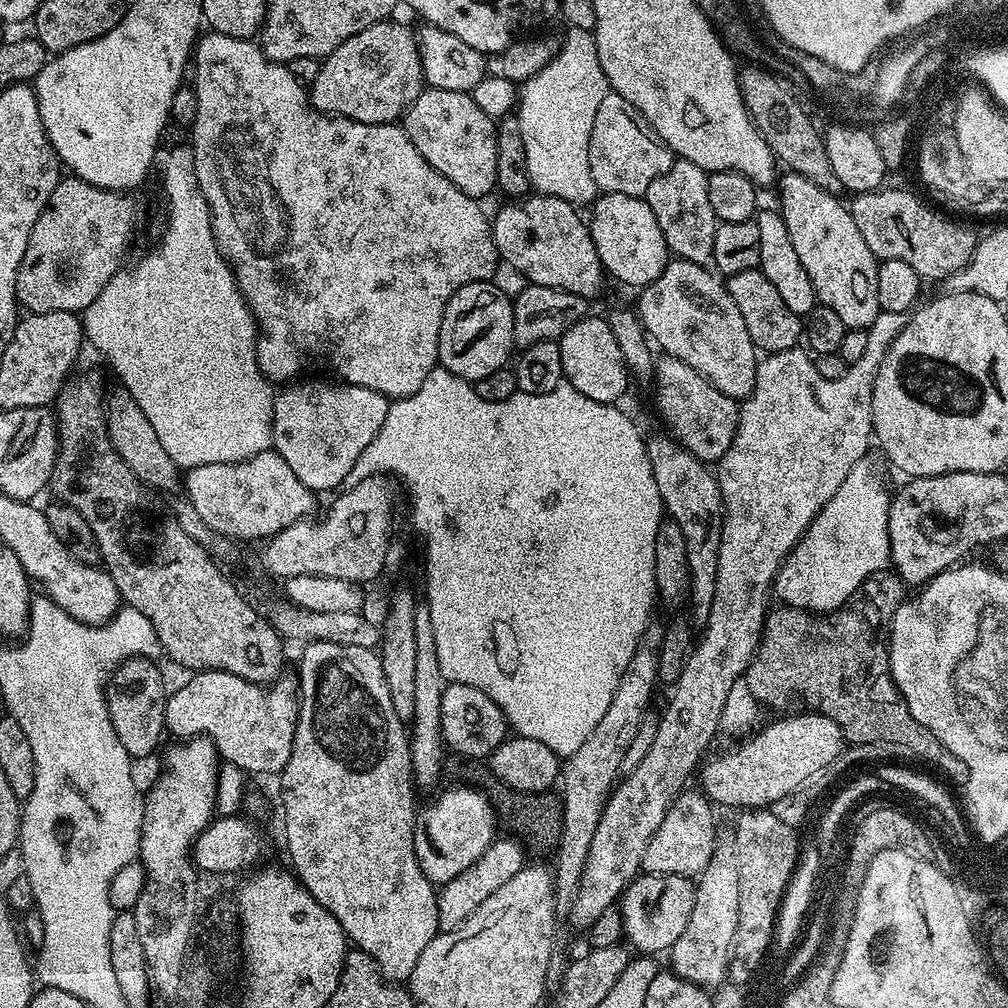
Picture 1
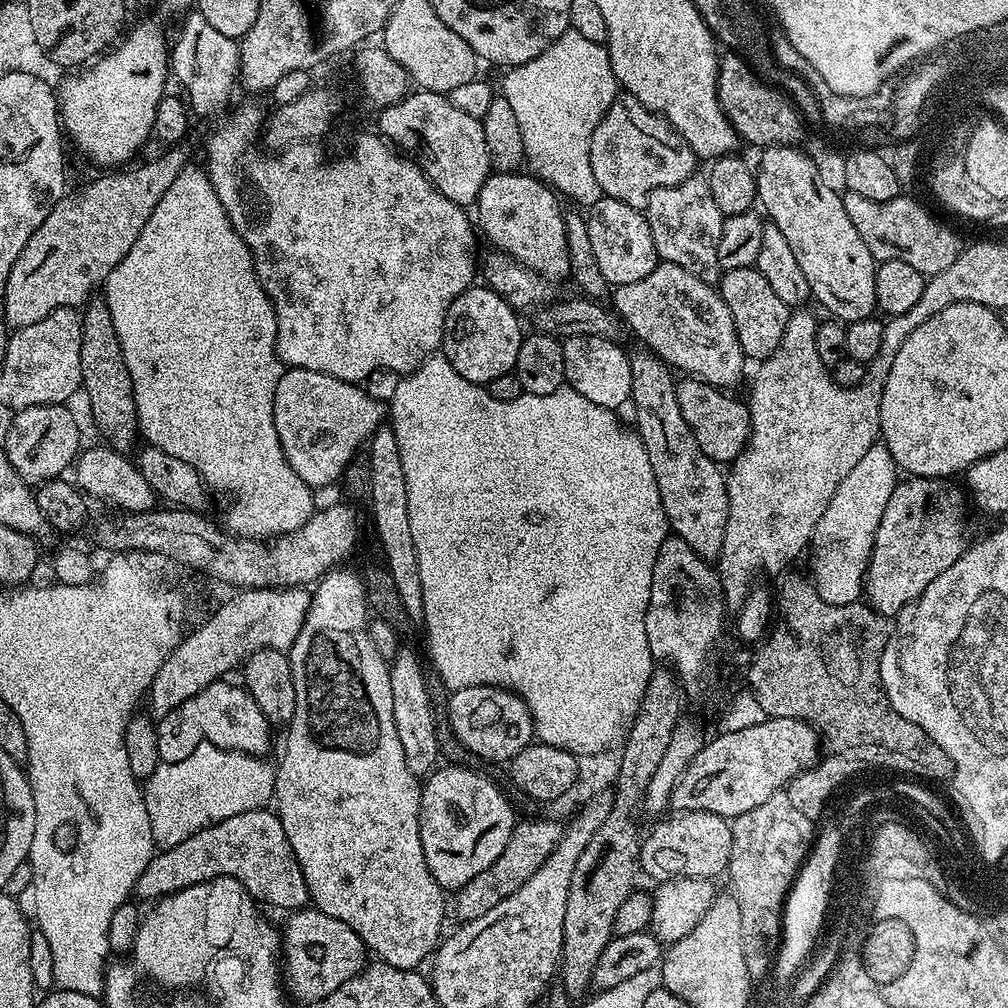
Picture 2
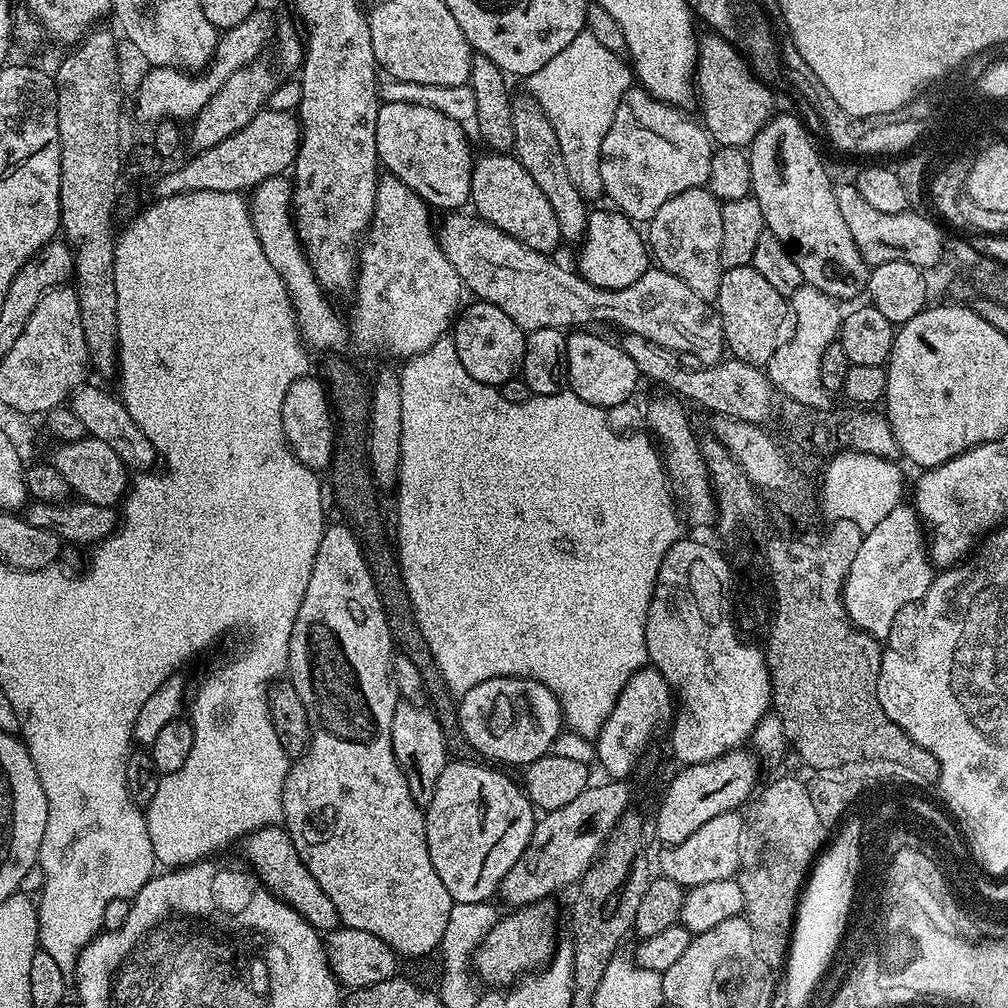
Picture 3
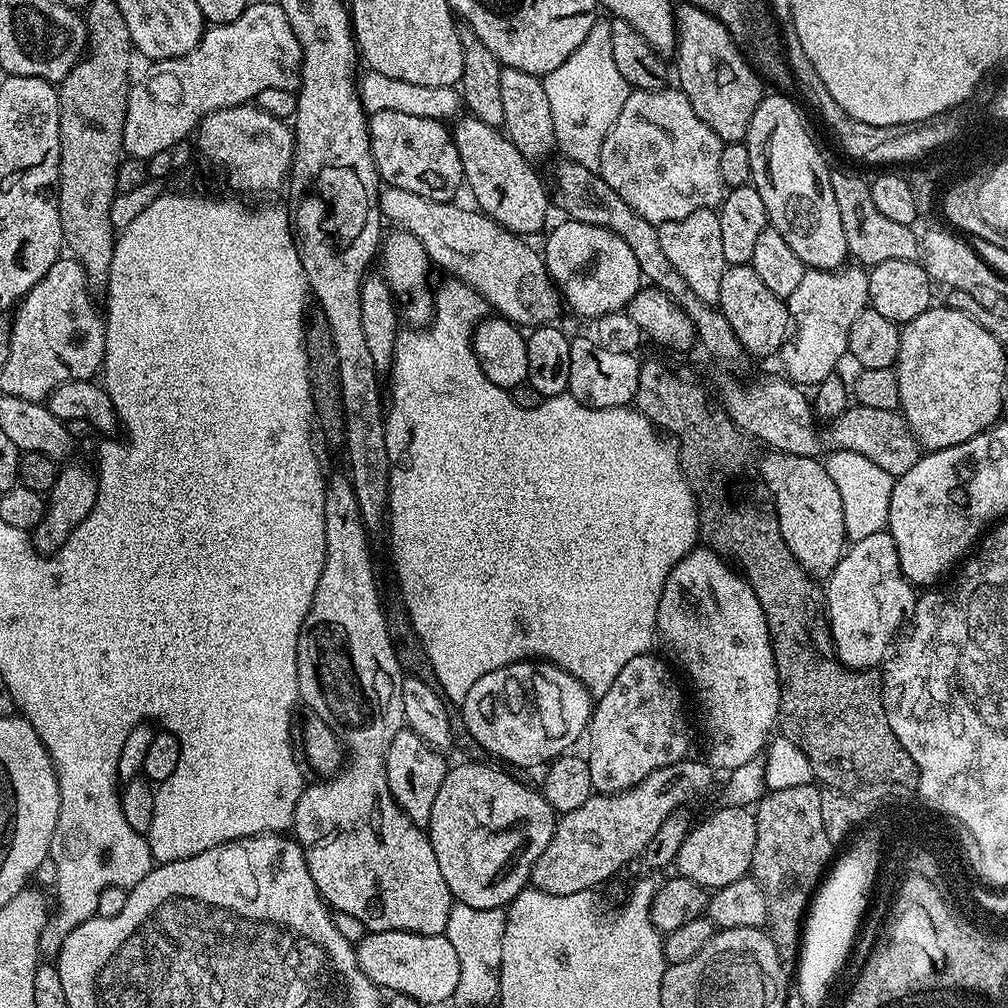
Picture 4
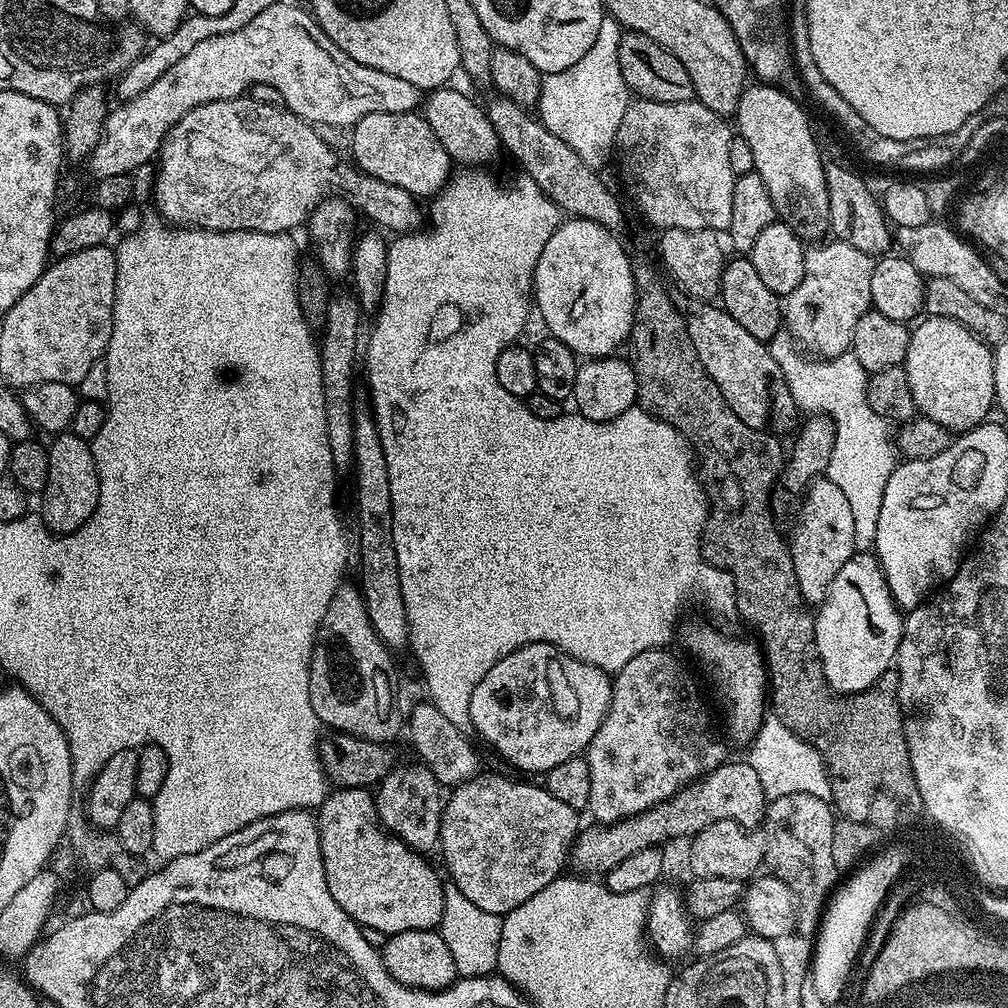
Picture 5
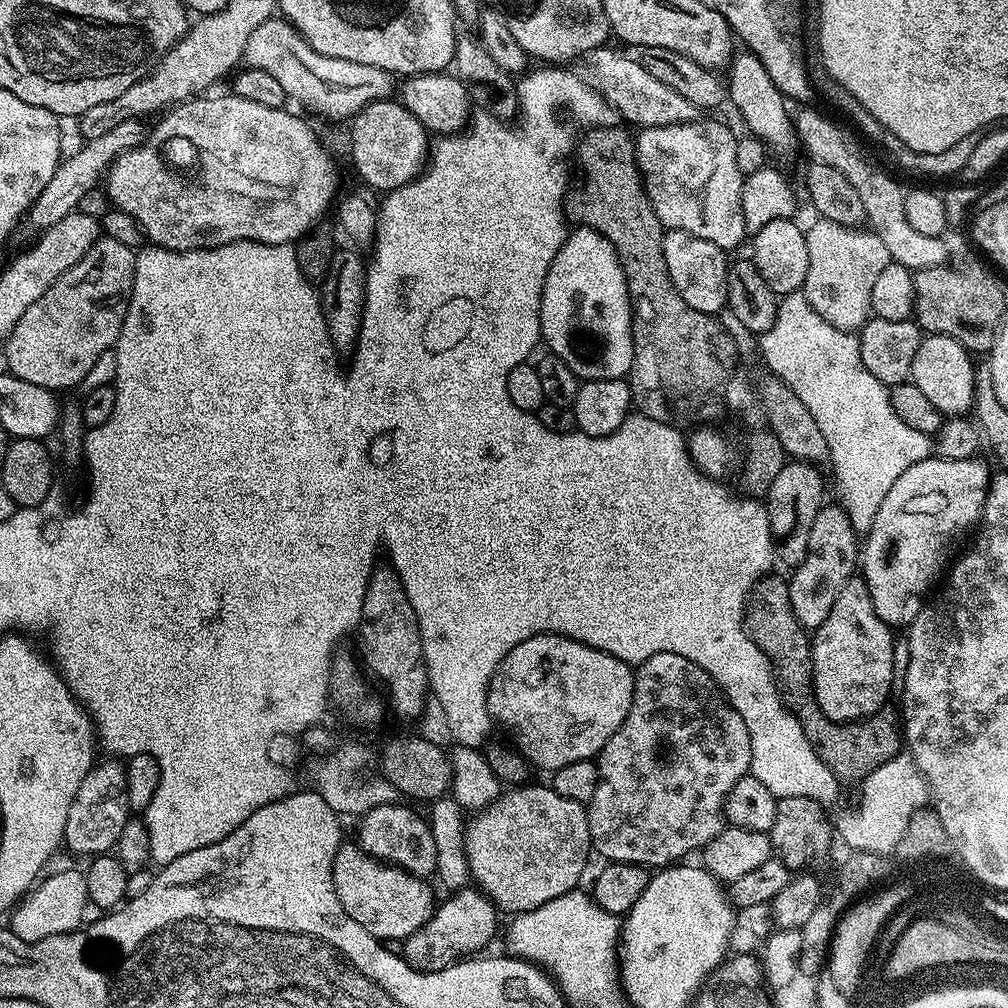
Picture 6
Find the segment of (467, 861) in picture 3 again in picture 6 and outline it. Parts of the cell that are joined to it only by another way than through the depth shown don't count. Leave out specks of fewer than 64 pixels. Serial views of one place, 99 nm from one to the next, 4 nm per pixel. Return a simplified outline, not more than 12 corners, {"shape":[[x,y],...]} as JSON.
{"shape":[[516,786],[467,821],[469,877],[501,913],[573,891],[585,805]]}

